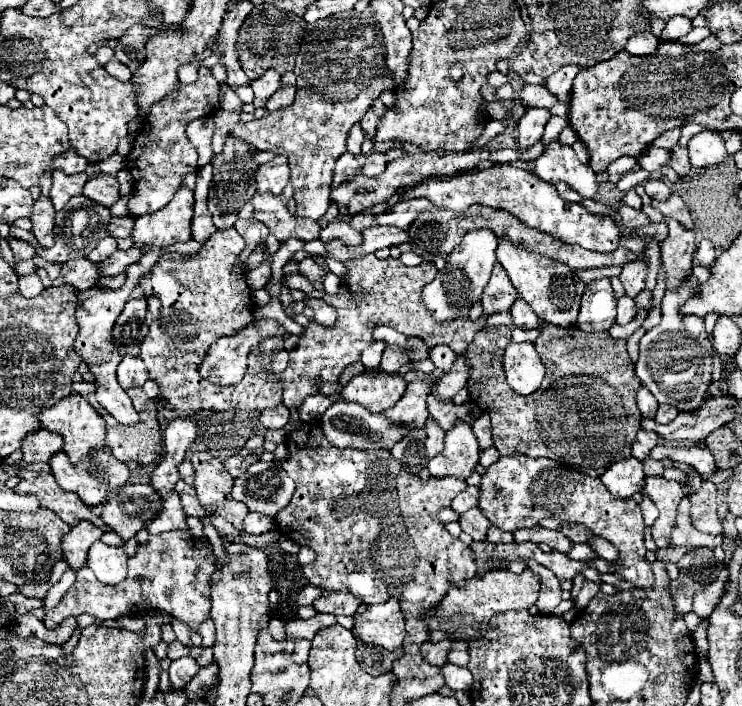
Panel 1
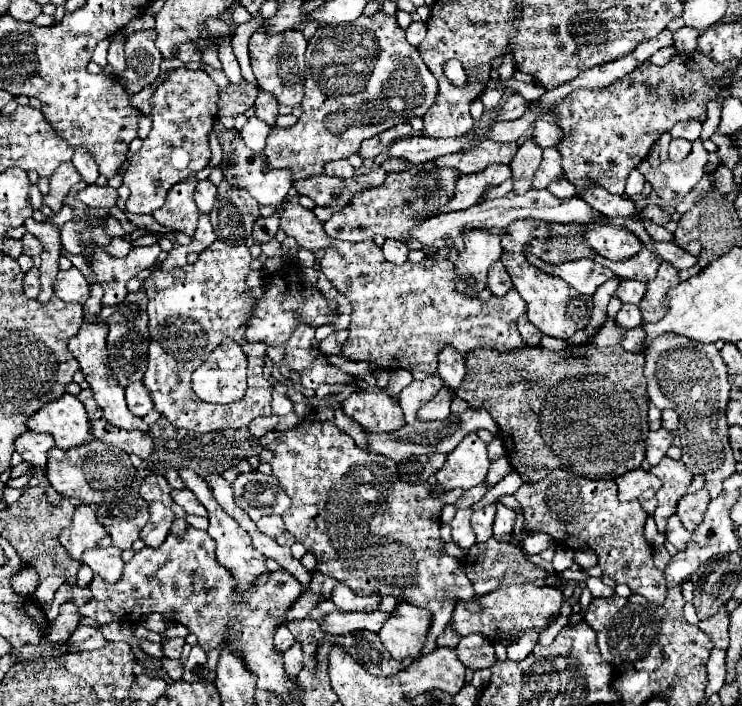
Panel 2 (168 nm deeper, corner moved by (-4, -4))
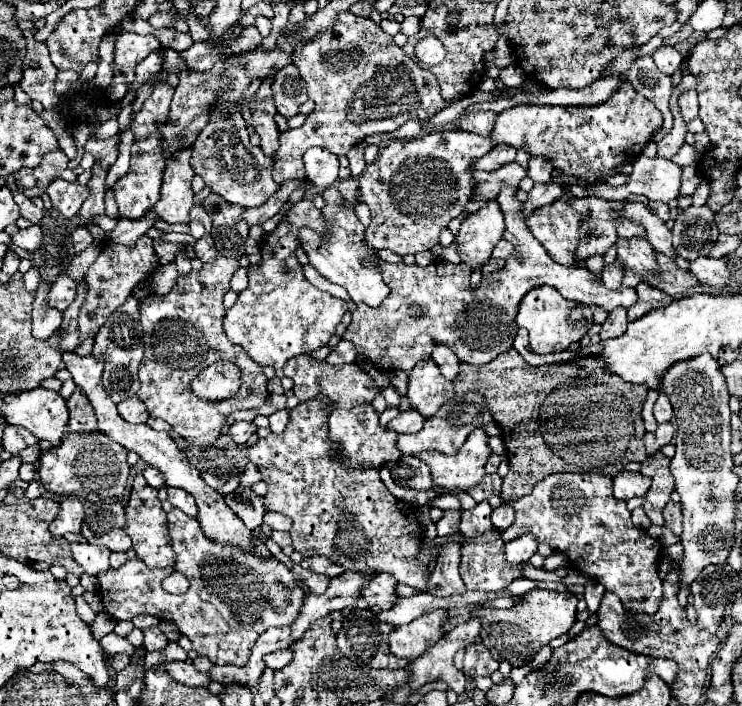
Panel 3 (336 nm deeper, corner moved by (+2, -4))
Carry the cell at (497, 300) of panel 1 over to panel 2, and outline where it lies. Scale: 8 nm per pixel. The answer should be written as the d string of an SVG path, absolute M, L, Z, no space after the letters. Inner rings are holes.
M495 262L495 264L491 266L491 270L489 270L489 290L493 292L493 296L501 298L503 294L509 292L511 286L513 286L513 284L511 284L511 278L509 278L505 266L503 266L501 262Z

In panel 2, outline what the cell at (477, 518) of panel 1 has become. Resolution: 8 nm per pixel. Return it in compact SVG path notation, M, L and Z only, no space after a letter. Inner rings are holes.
M495 504L475 510L471 516L471 526L477 534L477 542L487 542L493 536L493 518L495 518Z

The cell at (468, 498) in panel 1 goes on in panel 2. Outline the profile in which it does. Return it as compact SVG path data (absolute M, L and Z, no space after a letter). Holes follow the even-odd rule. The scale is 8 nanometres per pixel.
M473 506L465 508L465 510L457 510L455 518L451 520L451 528L453 528L453 542L459 544L463 550L469 550L471 544L475 544L475 532L469 524L473 514Z

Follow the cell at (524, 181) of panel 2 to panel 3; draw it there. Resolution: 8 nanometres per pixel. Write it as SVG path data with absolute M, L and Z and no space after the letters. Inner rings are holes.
M505 186L497 196L501 210L505 214L505 238L513 246L513 254L507 258L505 268L483 278L477 288L471 286L471 268L467 264L451 264L447 260L433 260L427 266L407 266L407 264L381 264L381 274L391 294L383 300L379 308L369 308L359 304L353 312L353 322L347 326L343 340L355 344L359 354L365 354L377 368L385 372L403 370L409 374L417 362L431 358L433 346L445 344L453 348L461 342L461 362L483 366L495 360L501 352L513 346L517 324L515 316L523 296L537 286L553 286L565 298L585 304L599 306L611 312L617 306L629 308L637 302L637 292L633 288L621 286L609 290L601 284L601 278L587 268L567 268L557 264L539 240L535 240L521 218L521 202L515 198L517 188Z

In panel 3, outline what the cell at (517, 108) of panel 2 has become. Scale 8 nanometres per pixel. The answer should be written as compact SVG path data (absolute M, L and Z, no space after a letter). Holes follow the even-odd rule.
M473 110L465 116L461 116L459 124L455 126L457 130L465 130L465 132L473 132L479 136L489 136L493 130L497 114L495 112L483 112L483 110Z

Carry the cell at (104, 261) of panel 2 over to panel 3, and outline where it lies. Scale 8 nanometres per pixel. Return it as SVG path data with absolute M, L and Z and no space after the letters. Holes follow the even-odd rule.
M145 234L141 236L133 246L113 244L109 240L101 242L97 260L89 266L85 274L87 282L87 296L79 312L79 344L83 344L87 338L95 338L99 328L105 324L105 320L131 296L133 288L147 280L151 272L159 266L157 254L153 250L153 240Z

